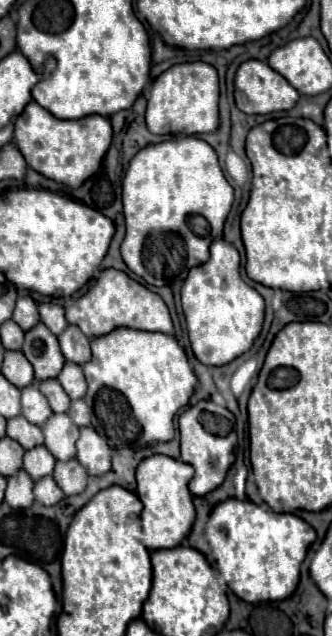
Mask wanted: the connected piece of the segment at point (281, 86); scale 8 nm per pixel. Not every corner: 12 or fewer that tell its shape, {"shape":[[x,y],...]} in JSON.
{"shape":[[265,61],[235,75],[247,115],[291,109],[299,93]]}

